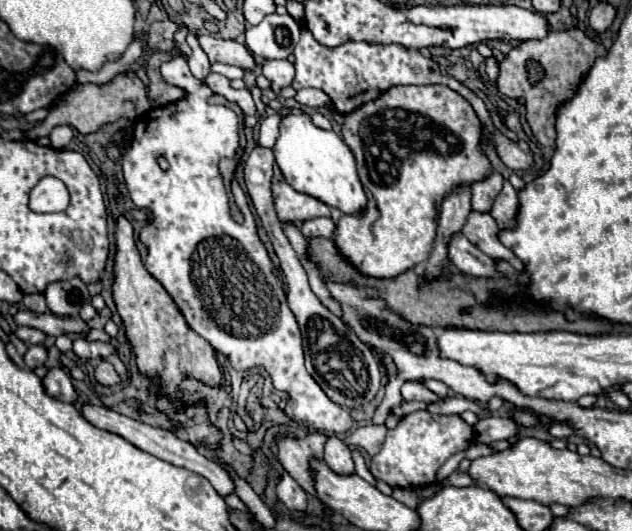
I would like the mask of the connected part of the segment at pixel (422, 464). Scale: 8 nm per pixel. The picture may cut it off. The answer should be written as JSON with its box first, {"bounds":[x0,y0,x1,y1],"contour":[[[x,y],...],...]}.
{"bounds":[371,410,473,488],"contour":[[[427,410],[411,412],[399,420],[399,424],[387,430],[385,442],[379,454],[371,460],[371,474],[377,480],[387,482],[389,486],[399,488],[417,488],[431,482],[437,482],[435,474],[439,466],[445,464],[455,452],[463,452],[469,448],[473,440],[473,428],[461,416],[439,416]]]}

